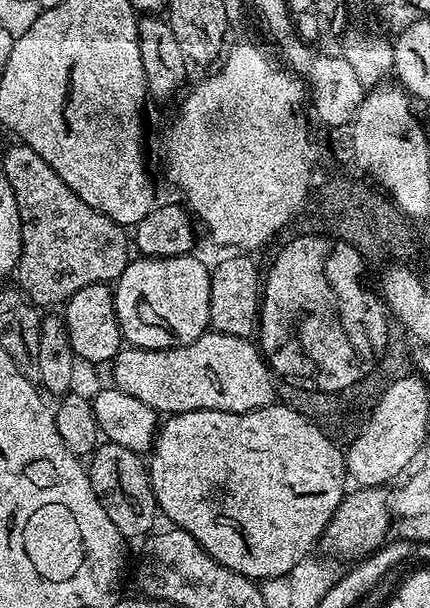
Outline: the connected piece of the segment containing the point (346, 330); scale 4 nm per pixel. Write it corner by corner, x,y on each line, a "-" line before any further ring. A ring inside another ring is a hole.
296,235
277,253
262,283
258,324
259,350
277,380
298,385
298,389
341,391
369,378
381,366
390,343
390,315
376,293
369,297
368,307
352,307
352,295
358,294
360,287
344,279
358,278
360,264
362,259
355,251
341,249
335,239
318,235

